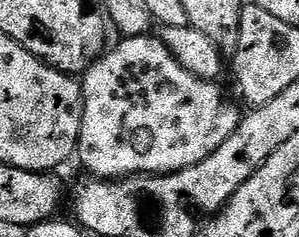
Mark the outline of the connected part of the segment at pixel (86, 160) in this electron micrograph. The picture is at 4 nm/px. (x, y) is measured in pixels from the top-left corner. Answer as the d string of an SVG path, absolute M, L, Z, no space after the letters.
M151 34L128 35L116 48L109 48L92 60L81 76L83 111L77 160L91 171L88 173L92 177L117 180L121 176L135 176L138 172L165 176L169 172L185 170L209 158L209 154L216 152L234 134L241 112L227 104L216 81L202 80L189 74L162 40Z

